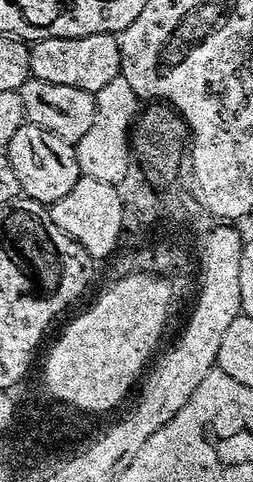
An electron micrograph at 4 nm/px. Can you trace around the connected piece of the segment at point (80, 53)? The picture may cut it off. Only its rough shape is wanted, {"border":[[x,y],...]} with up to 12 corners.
{"border":[[113,33],[31,45],[30,73],[95,94],[120,71]]}

